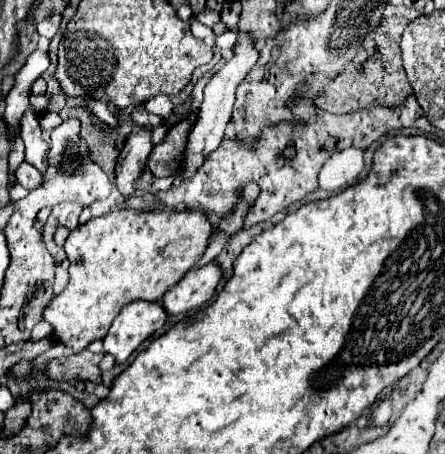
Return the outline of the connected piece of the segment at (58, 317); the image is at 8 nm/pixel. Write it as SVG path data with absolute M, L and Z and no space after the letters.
M134 209L114 211L102 217L92 217L84 225L80 223L70 231L70 237L64 243L64 251L70 259L70 281L64 291L50 301L44 309L44 319L54 327L54 343L70 347L74 353L86 349L94 339L102 339L110 329L114 317L120 309L132 301L160 301L164 293L174 287L204 255L212 225L206 215L200 211L164 211L164 213L136 213Z

